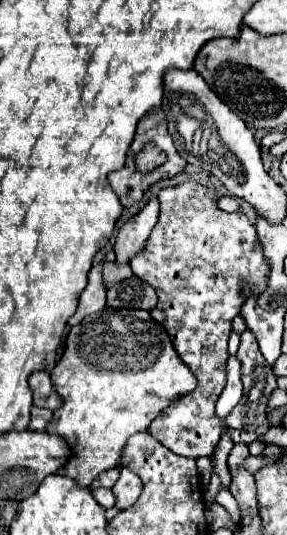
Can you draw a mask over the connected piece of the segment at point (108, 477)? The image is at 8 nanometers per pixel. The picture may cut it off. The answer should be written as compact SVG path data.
M114 468L114 470L108 470L108 472L102 472L92 484L90 484L90 488L100 488L100 486L104 486L104 488L112 488L114 484L116 484L116 480L118 480L118 468Z

